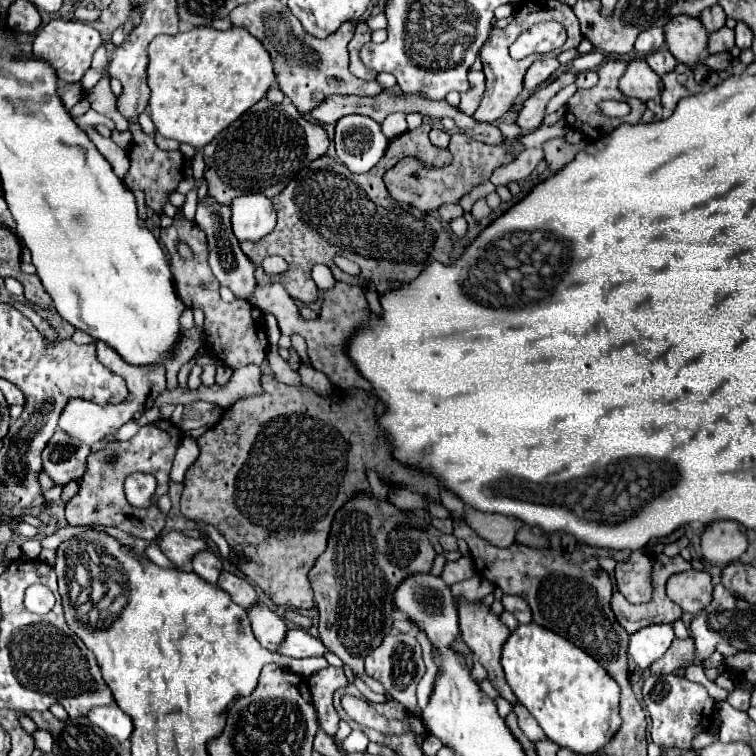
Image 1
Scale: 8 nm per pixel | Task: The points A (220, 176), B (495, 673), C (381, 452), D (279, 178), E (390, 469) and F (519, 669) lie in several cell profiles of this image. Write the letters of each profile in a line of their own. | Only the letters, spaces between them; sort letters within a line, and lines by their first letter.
A D
B
C E
F

